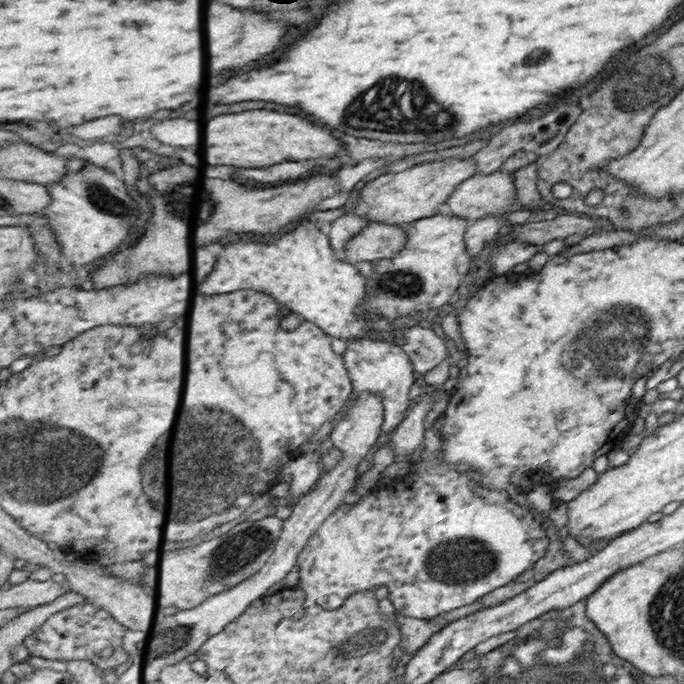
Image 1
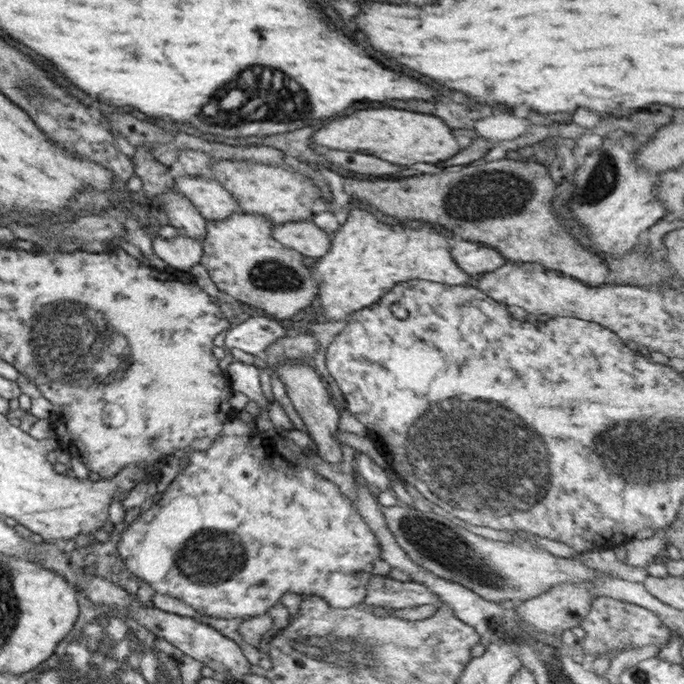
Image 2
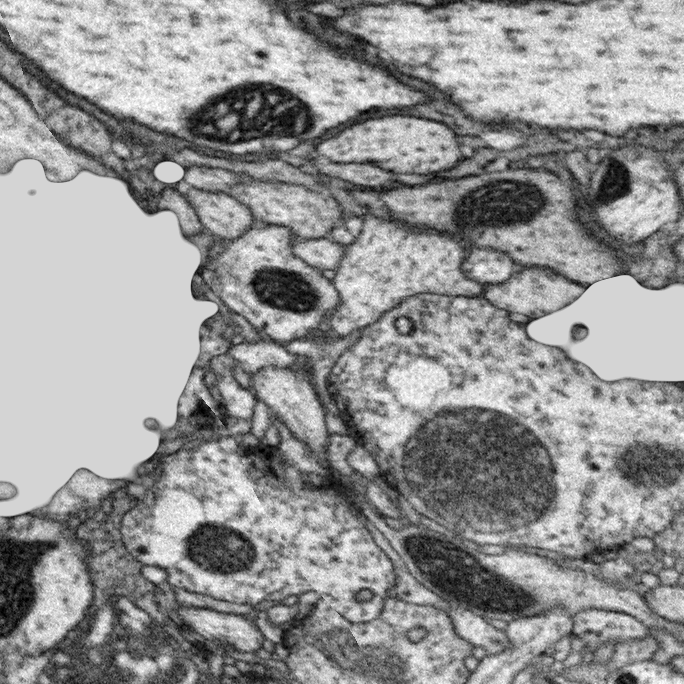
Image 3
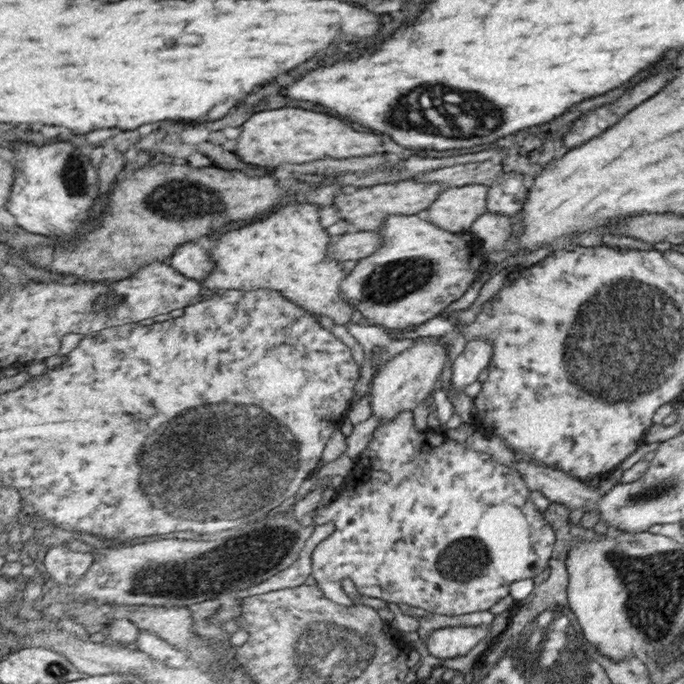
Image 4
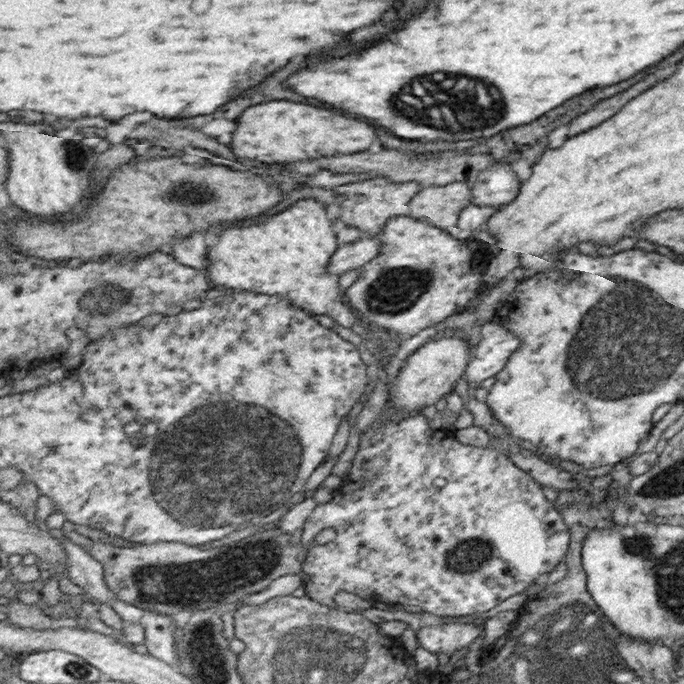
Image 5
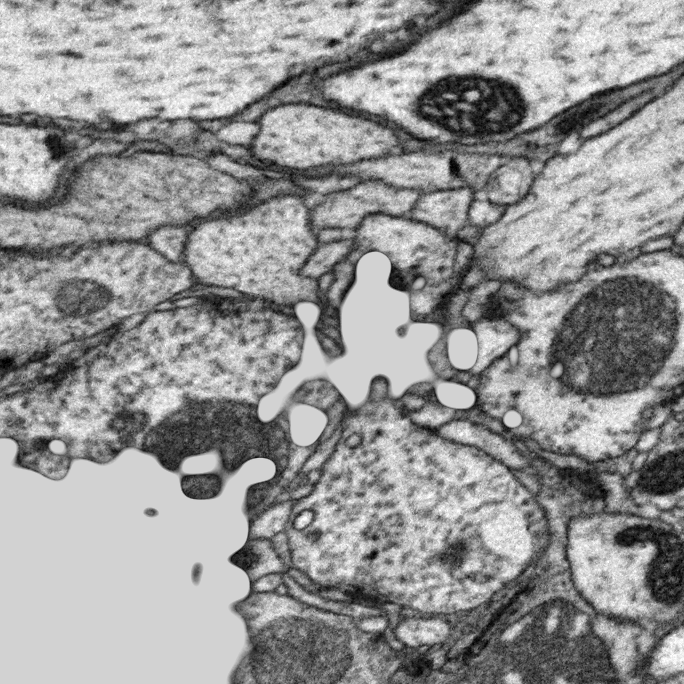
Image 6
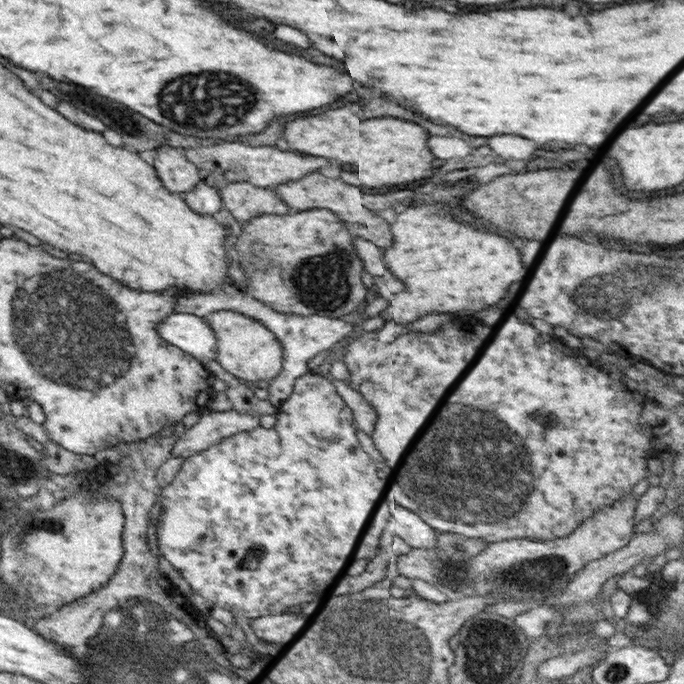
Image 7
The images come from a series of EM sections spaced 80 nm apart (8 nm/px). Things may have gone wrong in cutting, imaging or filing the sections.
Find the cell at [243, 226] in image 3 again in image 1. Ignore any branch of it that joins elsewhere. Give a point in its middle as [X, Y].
[479, 196]

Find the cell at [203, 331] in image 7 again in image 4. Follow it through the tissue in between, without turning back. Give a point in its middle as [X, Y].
[478, 354]

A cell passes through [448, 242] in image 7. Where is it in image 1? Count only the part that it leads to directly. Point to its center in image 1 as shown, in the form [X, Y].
[302, 271]

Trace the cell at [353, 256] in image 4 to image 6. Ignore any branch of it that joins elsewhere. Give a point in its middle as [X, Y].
[326, 258]

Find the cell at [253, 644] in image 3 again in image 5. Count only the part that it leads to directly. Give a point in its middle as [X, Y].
[449, 638]

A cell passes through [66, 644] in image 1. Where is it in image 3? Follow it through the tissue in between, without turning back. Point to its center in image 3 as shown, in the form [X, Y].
[592, 627]

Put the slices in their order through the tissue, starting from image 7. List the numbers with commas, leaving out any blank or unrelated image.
7, 6, 5, 4, 3, 2, 1

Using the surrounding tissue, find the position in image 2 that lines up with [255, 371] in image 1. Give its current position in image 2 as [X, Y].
[413, 362]

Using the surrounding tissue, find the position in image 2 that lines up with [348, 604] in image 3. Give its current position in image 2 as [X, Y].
[335, 586]

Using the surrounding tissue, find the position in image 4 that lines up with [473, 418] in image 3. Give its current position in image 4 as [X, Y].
[222, 413]

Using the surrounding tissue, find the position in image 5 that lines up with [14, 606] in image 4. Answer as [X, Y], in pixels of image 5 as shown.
[34, 608]

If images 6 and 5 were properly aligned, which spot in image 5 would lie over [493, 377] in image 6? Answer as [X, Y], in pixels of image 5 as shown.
[506, 380]

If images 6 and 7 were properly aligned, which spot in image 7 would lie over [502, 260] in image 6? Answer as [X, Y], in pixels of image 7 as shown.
[184, 254]

